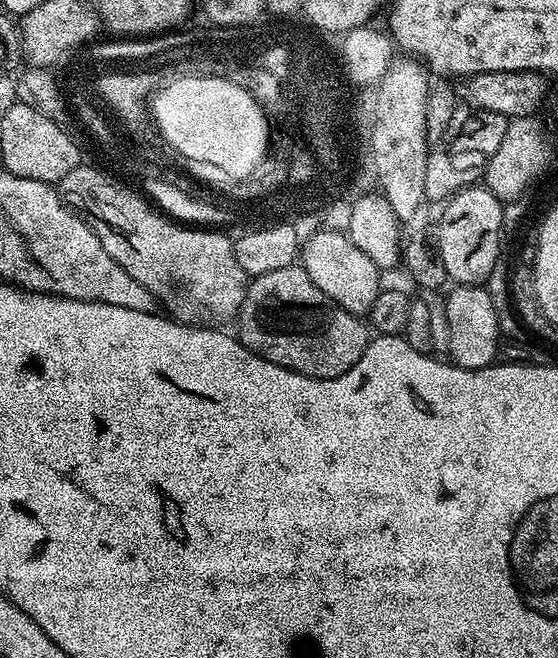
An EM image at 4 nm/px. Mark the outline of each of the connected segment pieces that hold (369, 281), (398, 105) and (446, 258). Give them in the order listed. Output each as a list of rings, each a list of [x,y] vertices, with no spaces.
[[[321,230],[305,239],[302,244],[302,266],[306,270],[306,274],[310,274],[310,282],[314,282],[314,286],[318,286],[318,290],[322,290],[322,294],[326,294],[326,298],[333,300],[342,310],[358,317],[363,317],[371,310],[374,306],[374,298],[378,298],[378,294],[382,290],[381,269],[376,268],[374,262],[370,262],[370,258],[366,258],[366,254],[362,254],[362,250],[358,250],[358,246],[354,246],[352,239],[343,231]]]
[[[402,56],[402,59],[400,59],[400,57],[395,59],[391,66],[387,68],[386,74],[384,74],[379,83],[375,85],[374,92],[376,93],[376,98],[361,98],[360,102],[352,102],[350,107],[352,107],[354,114],[356,114],[356,124],[358,124],[358,128],[360,128],[360,130],[366,130],[366,132],[370,134],[372,142],[374,142],[374,152],[376,152],[376,164],[378,164],[379,178],[382,178],[380,182],[381,193],[392,205],[395,216],[399,218],[401,222],[408,222],[408,220],[412,219],[417,214],[421,204],[424,204],[426,200],[425,176],[428,155],[430,153],[428,135],[426,134],[426,106],[428,105],[428,95],[431,92],[430,74],[420,61],[408,56]]]
[[[487,186],[460,189],[443,205],[444,225],[439,225],[442,260],[447,279],[456,286],[480,286],[500,260],[504,204]]]

